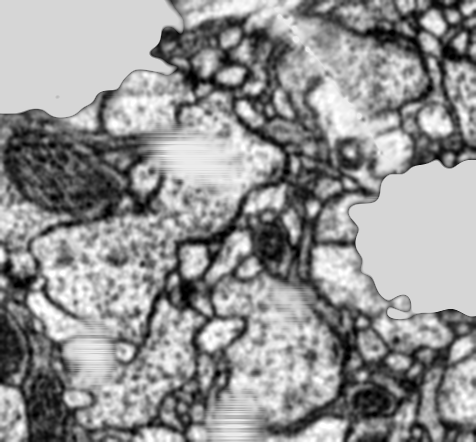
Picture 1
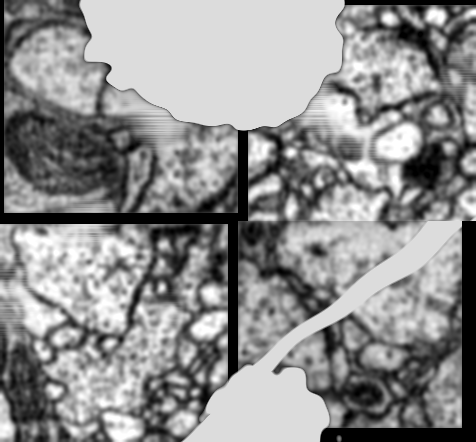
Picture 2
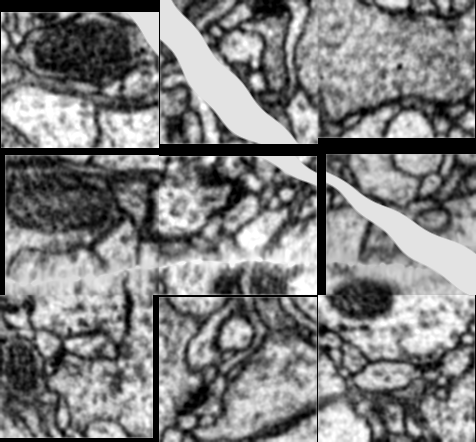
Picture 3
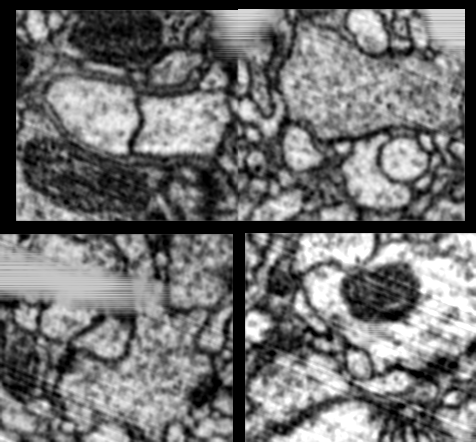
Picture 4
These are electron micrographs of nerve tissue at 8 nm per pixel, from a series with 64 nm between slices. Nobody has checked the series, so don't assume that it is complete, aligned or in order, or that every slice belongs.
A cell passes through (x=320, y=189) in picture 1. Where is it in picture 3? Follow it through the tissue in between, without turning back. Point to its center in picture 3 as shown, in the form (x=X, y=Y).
(x=312, y=206)

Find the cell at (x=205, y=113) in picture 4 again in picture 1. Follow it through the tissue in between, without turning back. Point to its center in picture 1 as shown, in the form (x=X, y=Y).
(x=146, y=99)

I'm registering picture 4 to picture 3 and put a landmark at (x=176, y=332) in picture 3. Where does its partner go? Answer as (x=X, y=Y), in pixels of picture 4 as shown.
(x=179, y=326)

